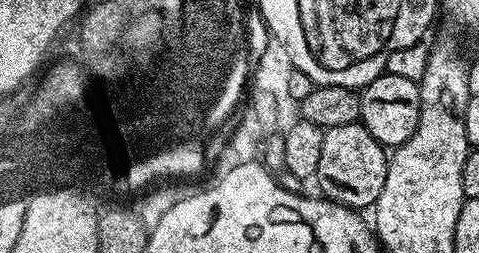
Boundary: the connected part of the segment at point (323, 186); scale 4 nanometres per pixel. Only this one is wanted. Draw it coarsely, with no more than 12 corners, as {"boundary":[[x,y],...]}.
{"boundary":[[361,122],[325,128],[316,182],[345,207],[373,208],[387,148]]}

